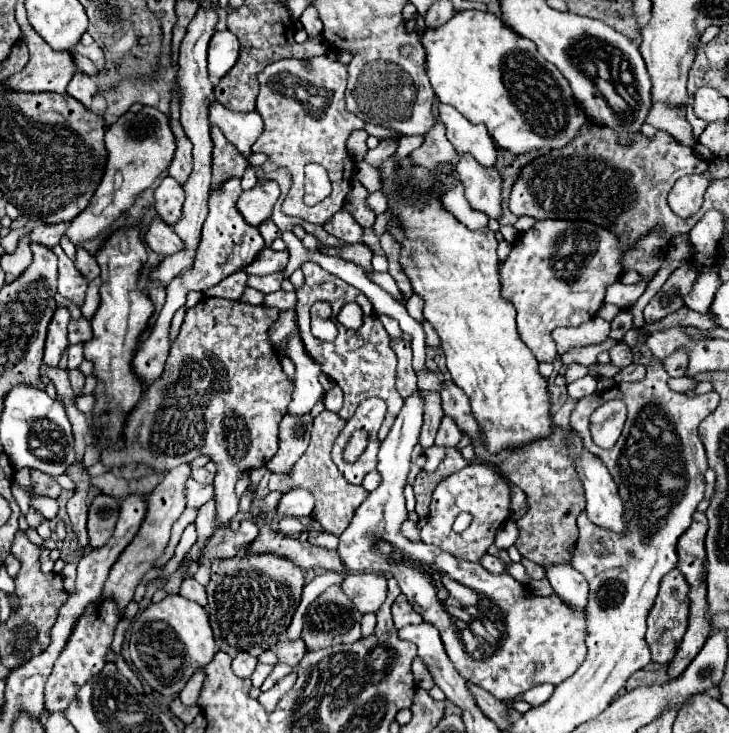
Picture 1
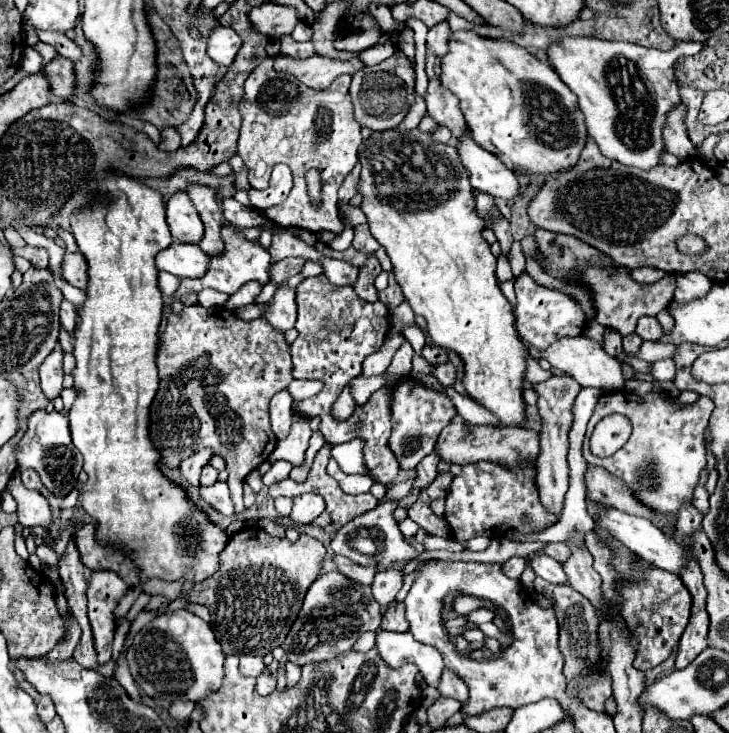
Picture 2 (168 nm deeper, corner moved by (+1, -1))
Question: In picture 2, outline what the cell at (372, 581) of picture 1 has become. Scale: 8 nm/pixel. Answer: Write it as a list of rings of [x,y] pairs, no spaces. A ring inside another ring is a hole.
[[[401,568],[379,570],[373,584],[371,584],[373,596],[381,606],[391,604],[395,600],[397,592],[401,590],[401,586],[403,586],[403,570]]]

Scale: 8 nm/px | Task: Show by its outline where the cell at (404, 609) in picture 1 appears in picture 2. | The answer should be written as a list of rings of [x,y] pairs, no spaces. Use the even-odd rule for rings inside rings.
[[[391,602],[383,614],[381,628],[389,632],[409,632],[409,622],[405,620],[405,604]]]

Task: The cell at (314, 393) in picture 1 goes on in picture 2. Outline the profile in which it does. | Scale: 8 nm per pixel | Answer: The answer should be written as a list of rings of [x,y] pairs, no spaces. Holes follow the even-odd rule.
[[[293,418],[291,434],[285,440],[279,440],[273,454],[269,456],[269,462],[275,460],[287,460],[293,466],[301,466],[305,462],[305,450],[309,448],[311,438],[311,426],[307,418]]]

